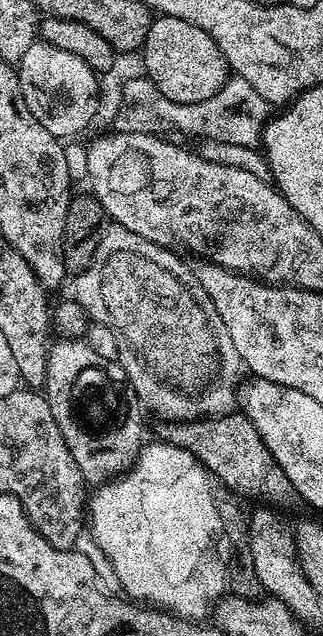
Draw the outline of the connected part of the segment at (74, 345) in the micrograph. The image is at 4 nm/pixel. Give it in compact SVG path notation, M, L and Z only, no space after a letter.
M64 337L56 342L48 348L46 409L52 414L54 421L58 421L58 429L66 441L66 449L70 449L70 457L74 457L85 484L107 485L121 478L131 468L140 455L141 447L145 446L145 412L124 368L117 360L103 358L86 341Z

